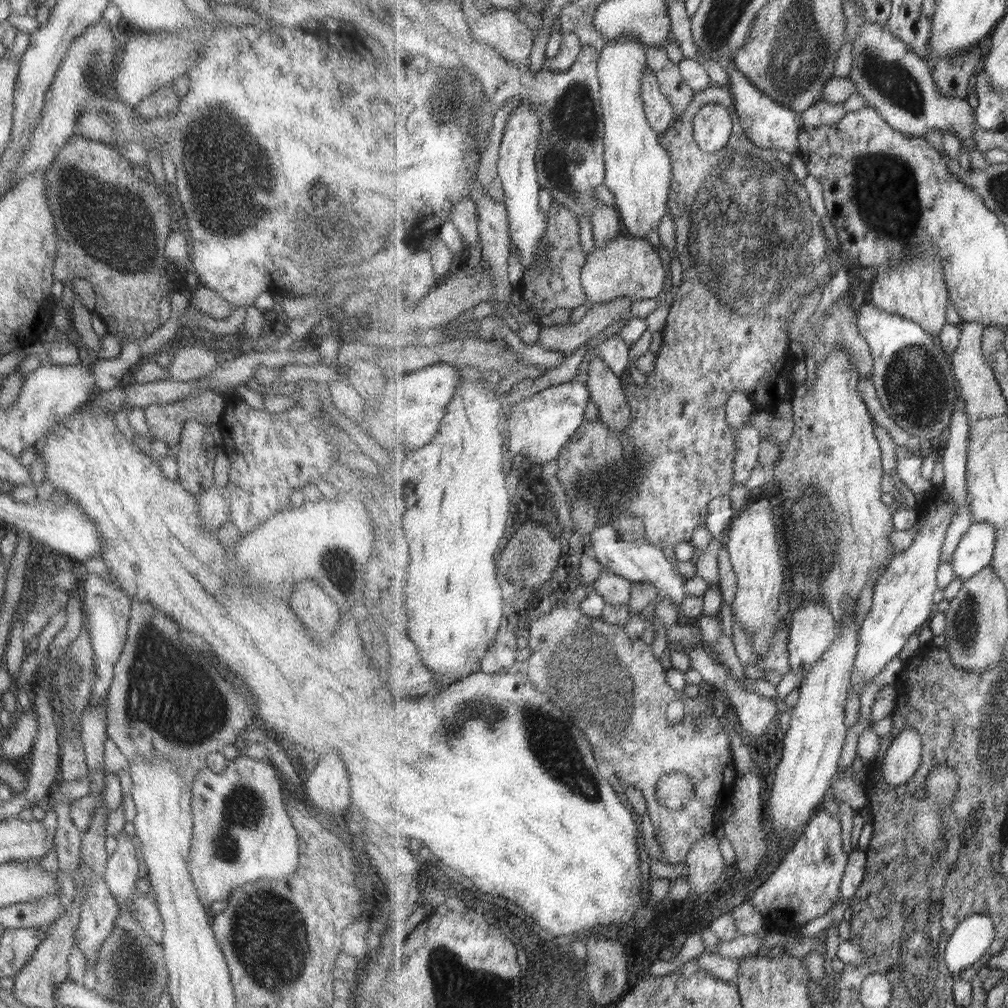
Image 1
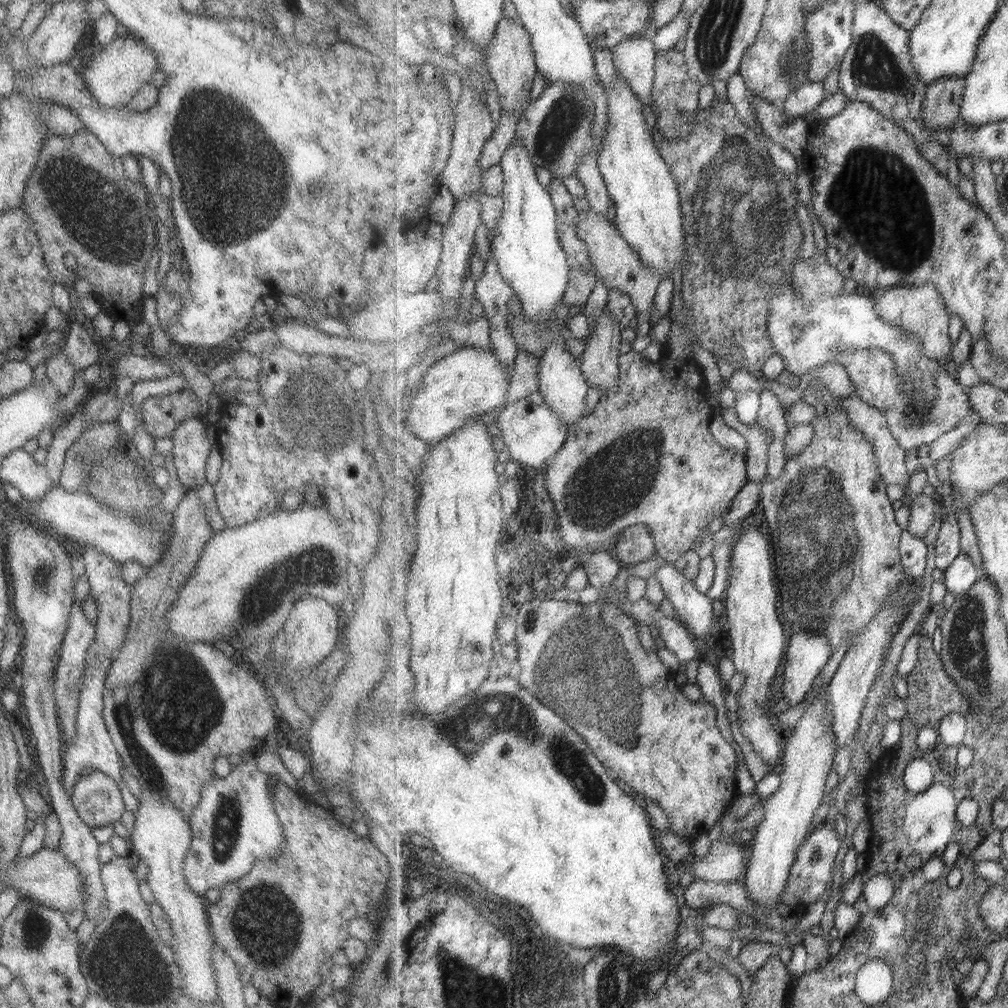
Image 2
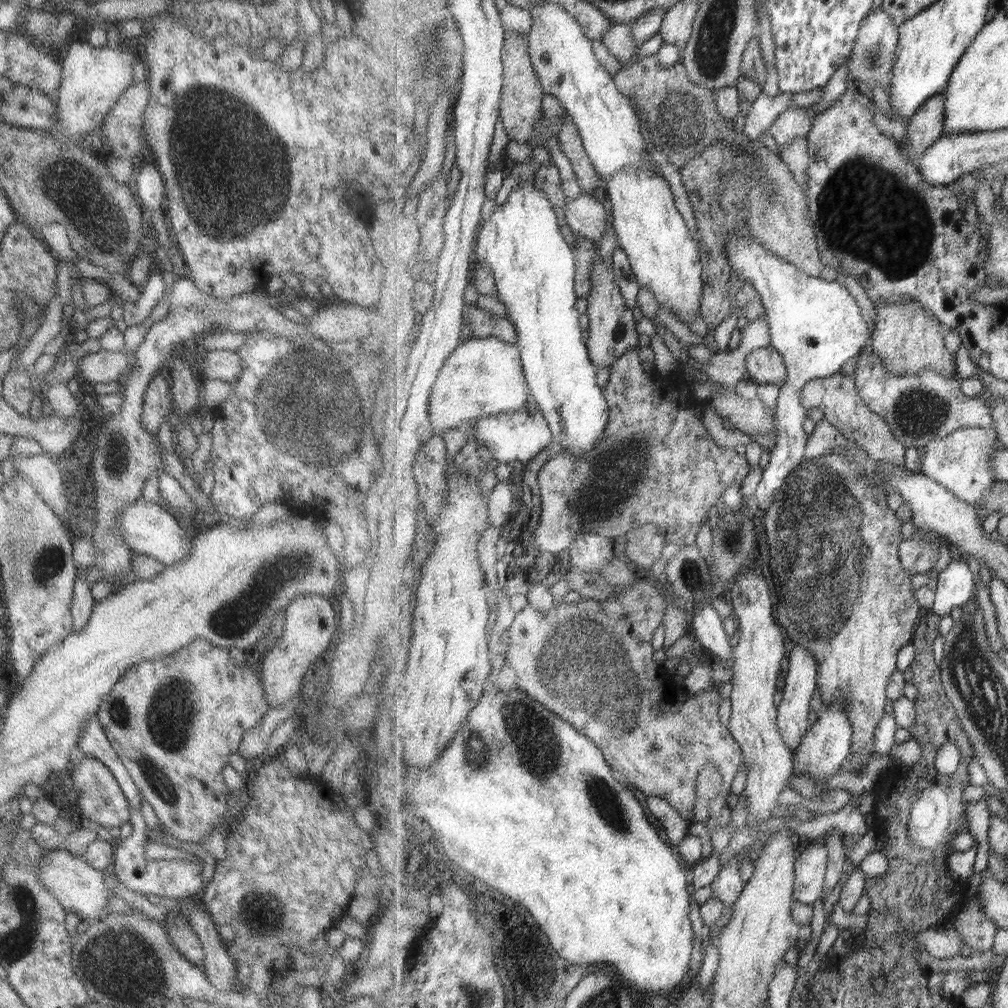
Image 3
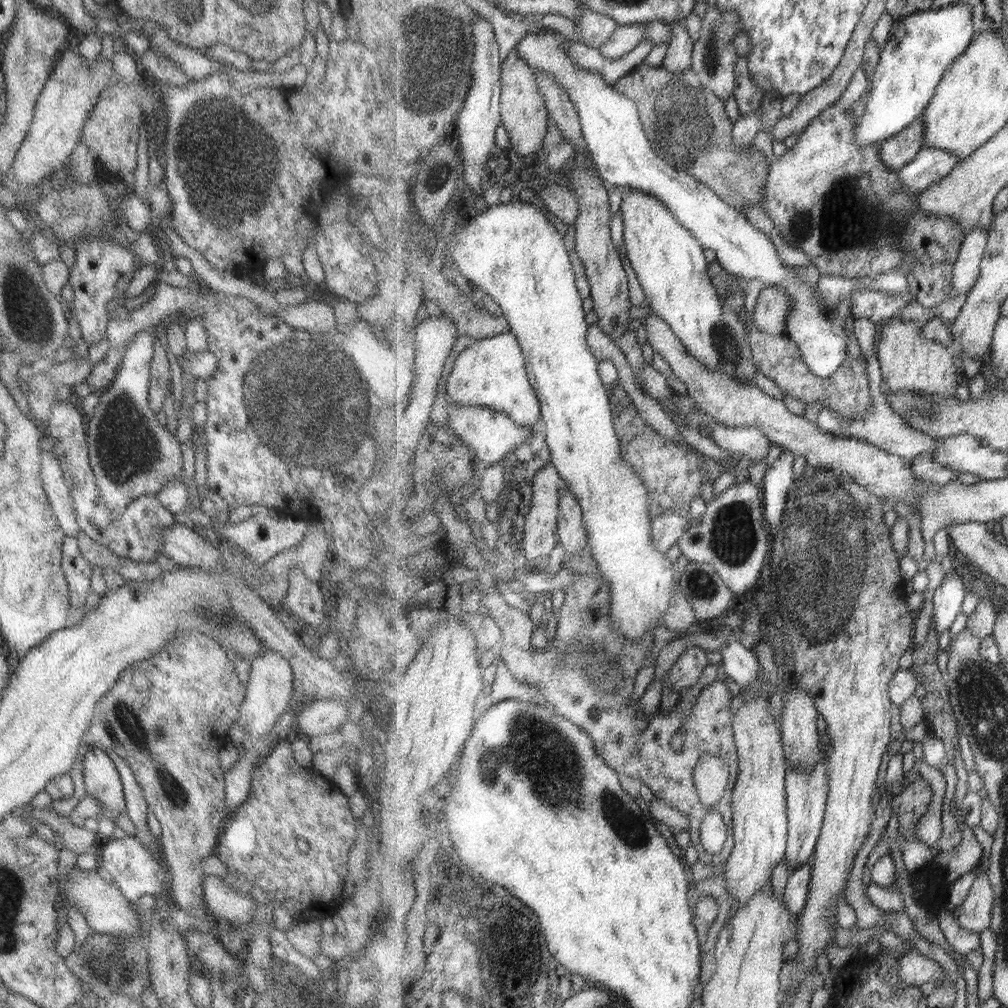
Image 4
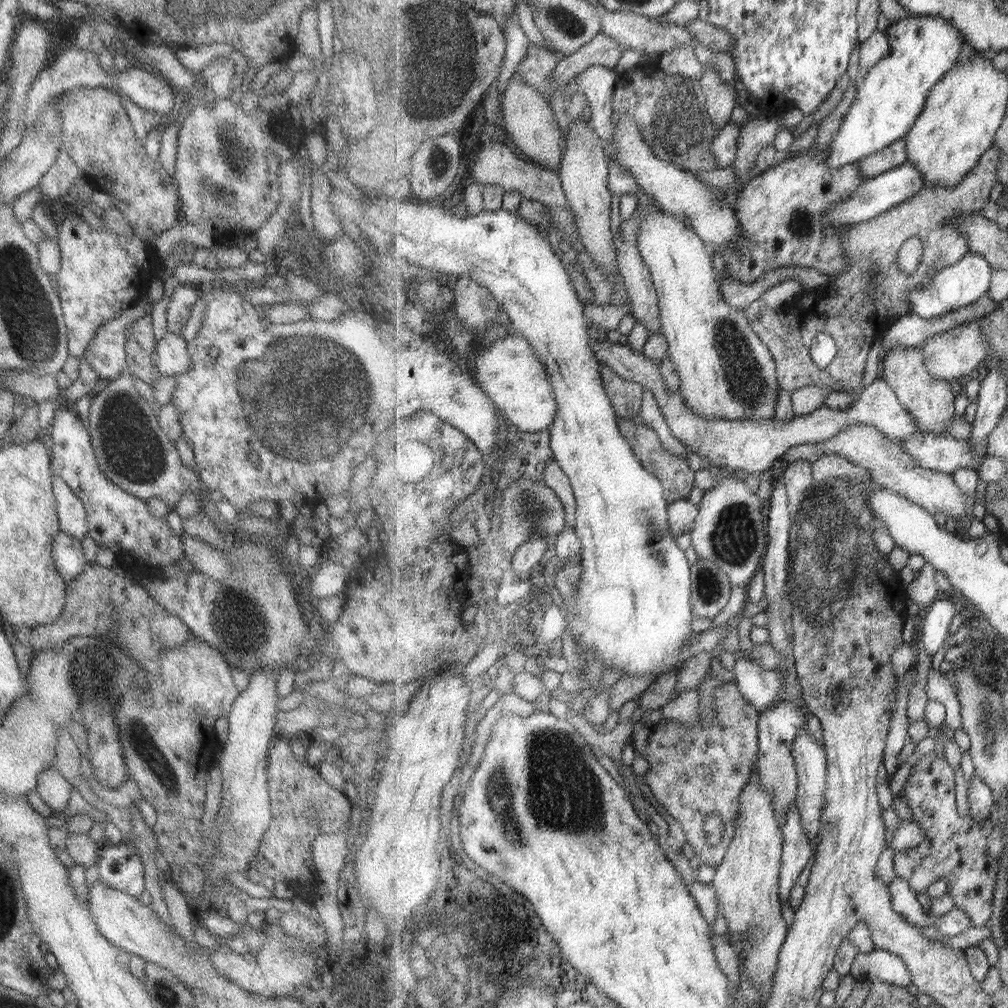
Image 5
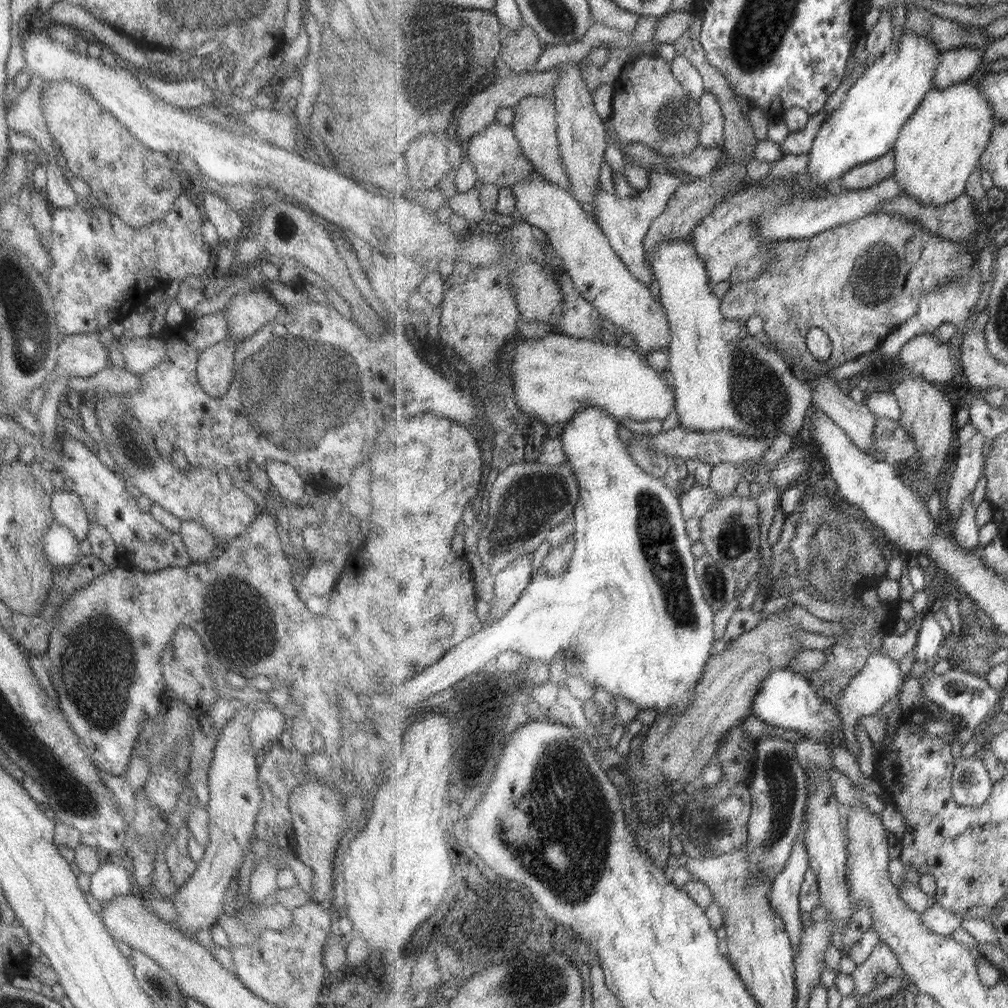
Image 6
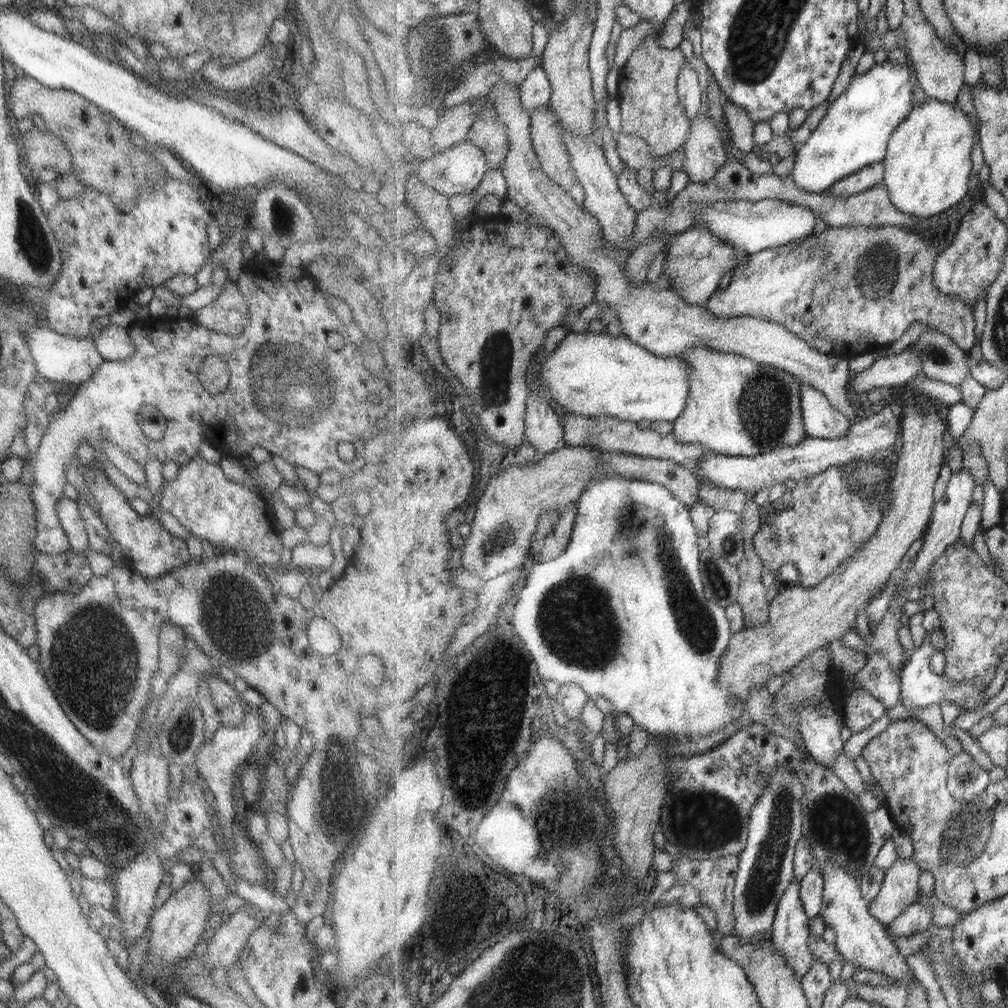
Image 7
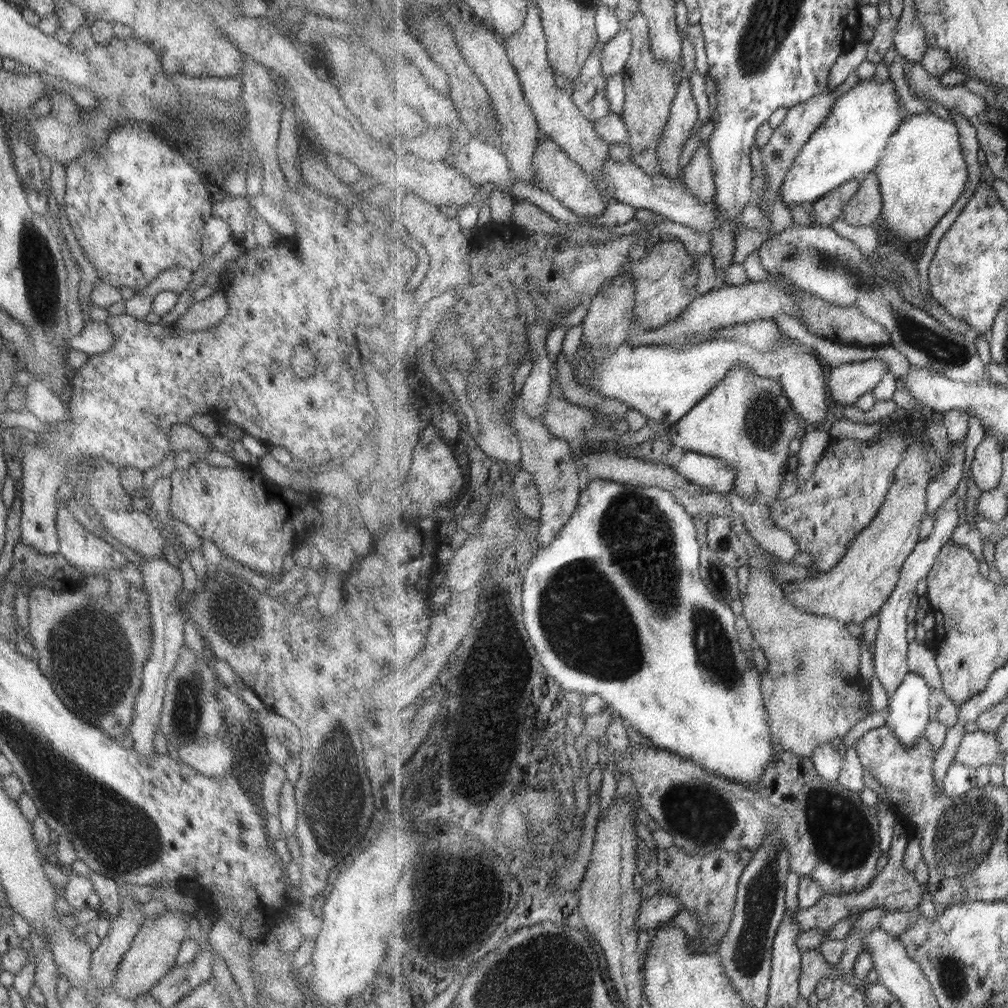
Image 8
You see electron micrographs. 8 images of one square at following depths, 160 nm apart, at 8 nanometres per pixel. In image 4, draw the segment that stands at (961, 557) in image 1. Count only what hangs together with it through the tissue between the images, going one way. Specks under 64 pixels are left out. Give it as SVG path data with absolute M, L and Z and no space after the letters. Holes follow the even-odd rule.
M959 571L946 574L932 596L932 620L940 633L945 632L953 626L957 614L963 610L963 600L967 596L967 586Z

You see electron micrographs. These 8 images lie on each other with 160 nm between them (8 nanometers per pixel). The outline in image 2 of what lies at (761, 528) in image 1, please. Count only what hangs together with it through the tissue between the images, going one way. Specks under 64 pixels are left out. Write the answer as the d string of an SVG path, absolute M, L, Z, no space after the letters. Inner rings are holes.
M746 525L743 530L741 530L741 534L739 537L739 540L736 542L736 545L733 549L733 554L731 557L731 566L730 568L730 575L728 580L728 587L726 590L726 603L725 603L725 610L727 612L727 620L728 624L727 627L729 628L728 634L730 636L730 639L732 640L732 649L733 651L733 659L732 662L735 666L735 671L744 674L747 679L745 679L744 686L742 689L737 693L736 699L738 701L739 709L737 709L737 721L739 721L740 724L740 730L749 740L750 744L752 744L754 751L759 754L759 756L766 762L767 766L769 766L771 772L773 770L779 769L781 759L783 759L784 756L784 746L786 741L786 731L779 728L779 726L776 723L776 715L771 717L771 714L767 714L767 694L769 694L769 690L771 690L771 678L775 678L775 674L777 674L777 670L779 670L779 664L783 662L783 656L785 656L785 646L787 646L787 632L785 632L785 628L783 624L781 624L781 618L779 618L779 590L777 590L777 586L775 586L775 570L773 570L773 554L771 554L771 544L769 544L769 540L767 540L767 536L761 532L761 528L759 528L758 525Z

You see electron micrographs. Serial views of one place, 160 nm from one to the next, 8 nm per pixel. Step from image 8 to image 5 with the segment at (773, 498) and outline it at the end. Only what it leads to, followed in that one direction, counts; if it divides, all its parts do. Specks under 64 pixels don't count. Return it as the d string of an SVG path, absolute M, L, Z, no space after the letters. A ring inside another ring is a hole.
M653 207L649 209L643 216L640 222L640 227L637 235L638 249L640 250L644 264L646 264L651 271L653 282L656 286L658 294L658 303L661 311L662 332L667 337L669 349L669 356L671 362L675 364L677 368L677 374L681 378L680 392L685 398L685 405L693 410L693 412L699 414L699 416L705 416L709 418L721 417L724 419L773 419L776 417L777 404L779 404L779 392L783 390L780 384L780 378L777 377L777 362L773 356L773 353L769 350L767 344L761 340L761 337L752 329L750 320L748 319L748 313L744 310L737 310L732 307L724 299L720 280L717 271L713 268L713 248L705 242L691 227L687 227L685 223L682 223L680 219L677 219L673 215L666 213L662 209ZM989 295L982 296L975 304L950 312L949 314L927 320L915 312L903 314L889 327L882 340L881 348L887 354L895 347L923 346L934 336L947 332L966 322L978 319L995 312L1002 302L991 300Z

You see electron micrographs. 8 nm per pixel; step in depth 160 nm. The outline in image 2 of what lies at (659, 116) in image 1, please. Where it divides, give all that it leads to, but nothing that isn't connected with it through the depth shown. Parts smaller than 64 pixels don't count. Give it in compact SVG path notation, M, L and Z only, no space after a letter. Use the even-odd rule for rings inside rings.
M645 36L633 37L621 42L611 51L614 54L615 66L621 72L622 78L628 82L644 104L652 105L655 115L659 117L653 98L658 53L653 39Z

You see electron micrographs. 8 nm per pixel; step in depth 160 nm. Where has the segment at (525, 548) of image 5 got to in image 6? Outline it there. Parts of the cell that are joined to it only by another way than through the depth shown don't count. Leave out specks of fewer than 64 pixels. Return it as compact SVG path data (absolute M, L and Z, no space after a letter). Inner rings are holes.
M533 553L519 557L495 578L496 594L490 608L491 615L485 624L489 624L491 618L503 618L509 612L522 597L522 589L530 585L531 572L533 572Z

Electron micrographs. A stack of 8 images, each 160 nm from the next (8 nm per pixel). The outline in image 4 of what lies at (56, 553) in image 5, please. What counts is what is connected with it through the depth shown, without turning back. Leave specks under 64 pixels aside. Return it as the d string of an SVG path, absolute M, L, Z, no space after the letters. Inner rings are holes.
M64 535L61 545L61 570L68 588L68 603L71 609L83 609L89 596L91 565L81 556L76 540Z

